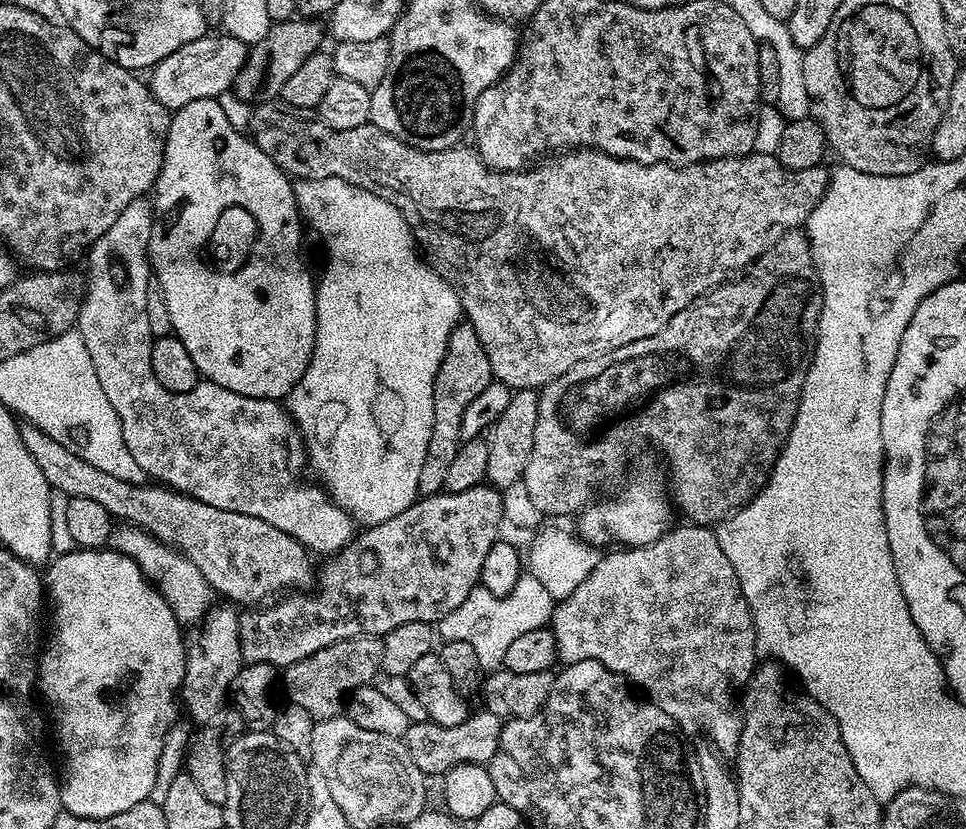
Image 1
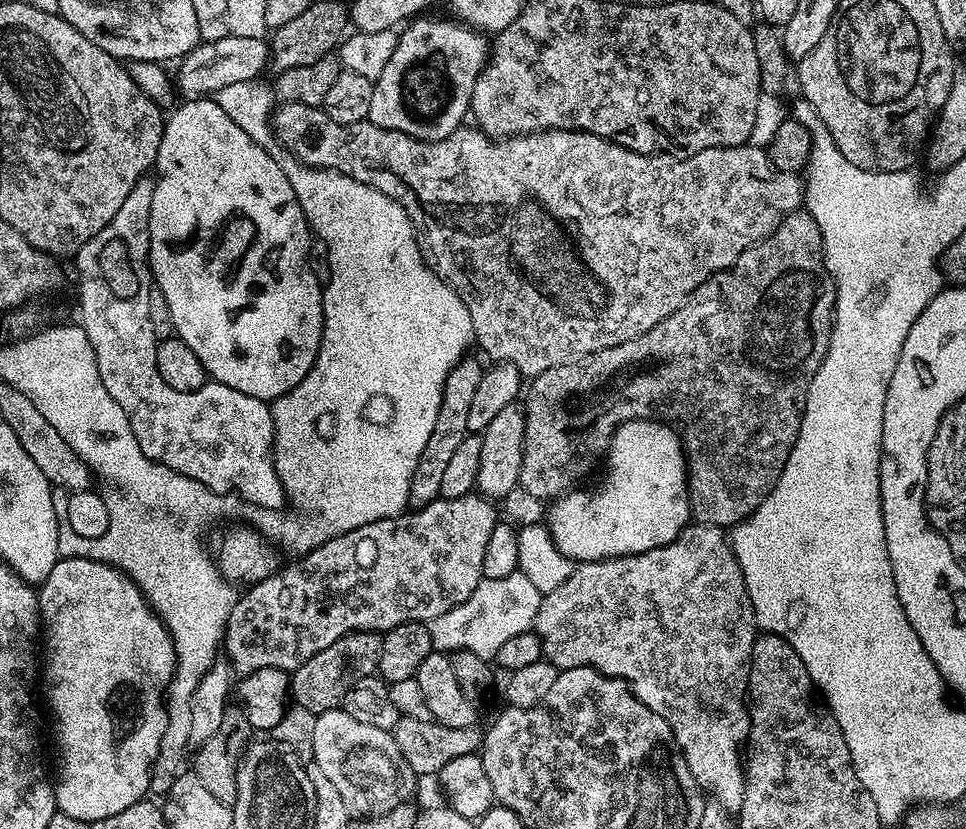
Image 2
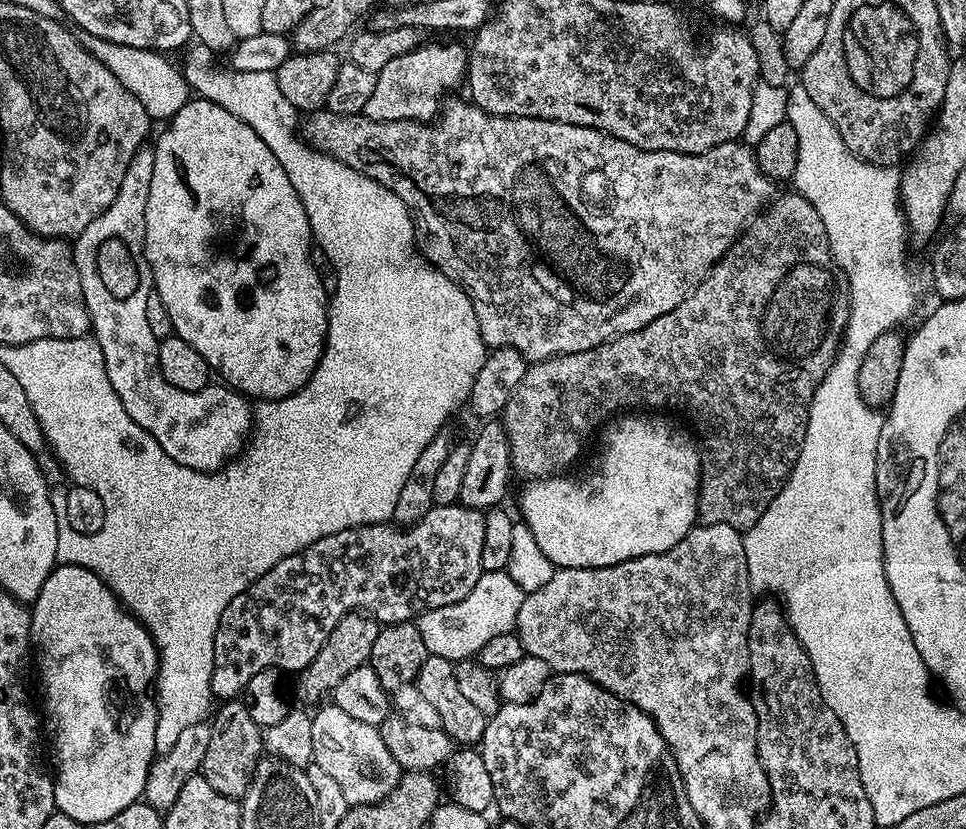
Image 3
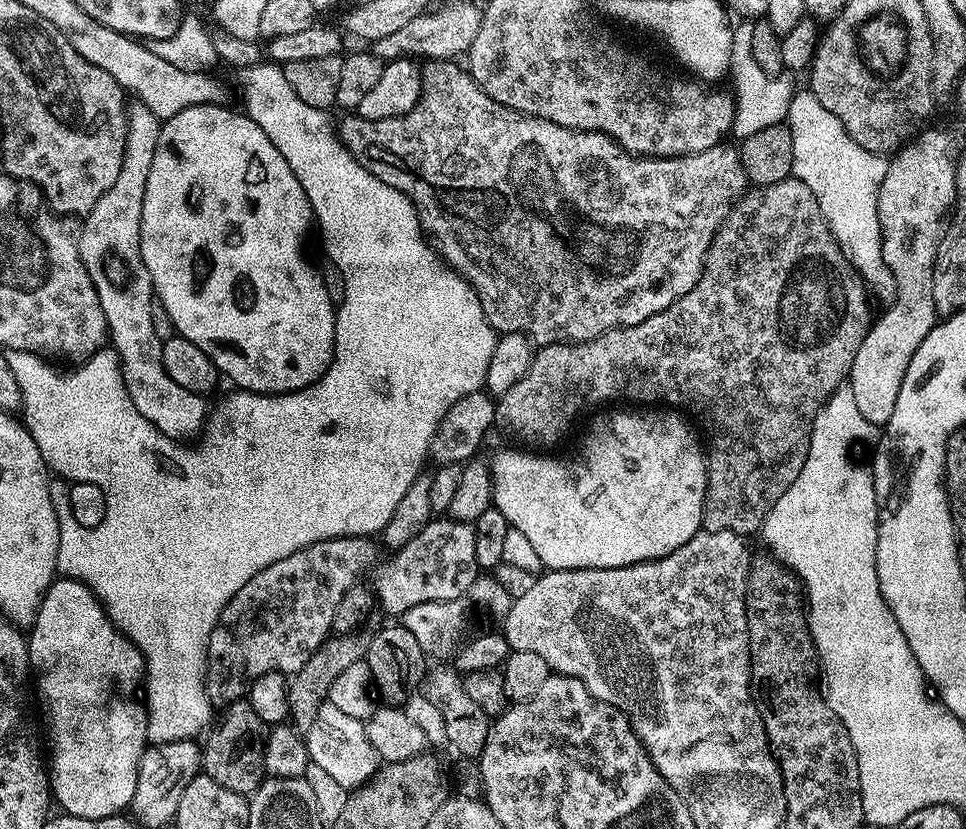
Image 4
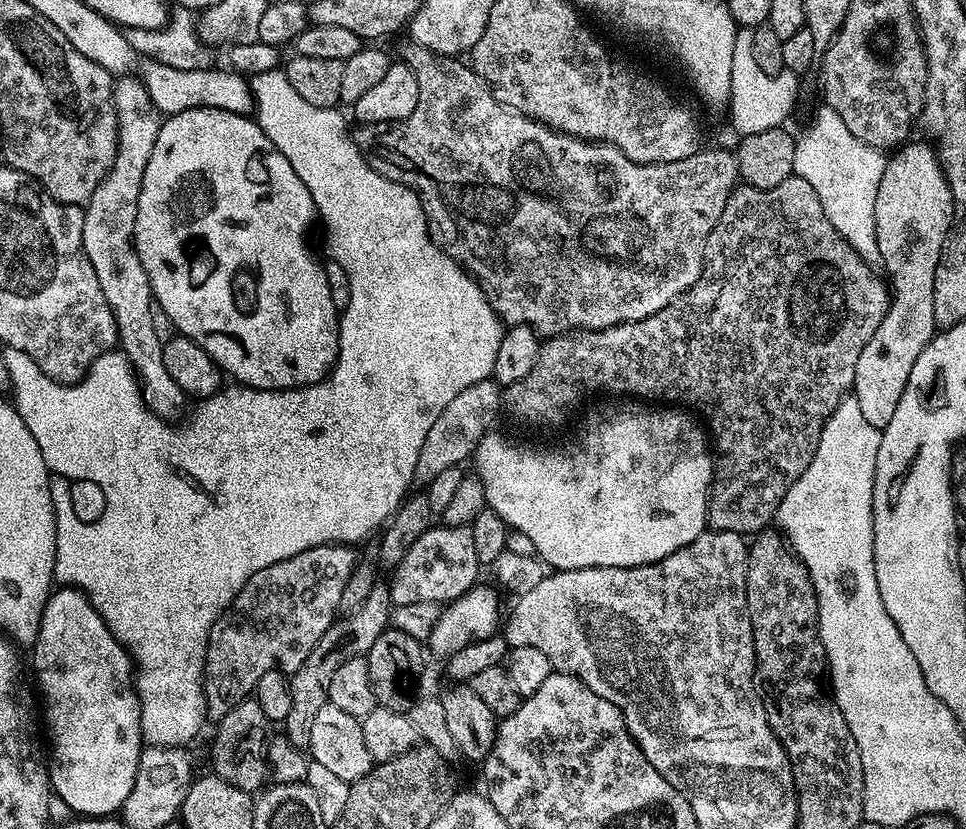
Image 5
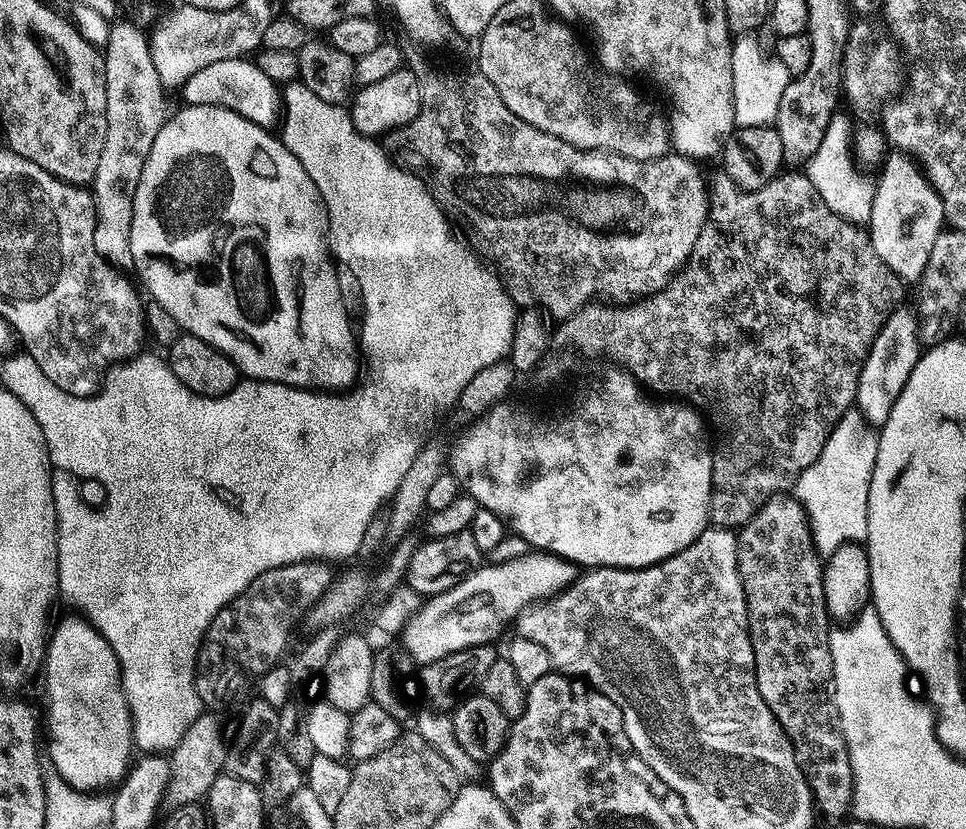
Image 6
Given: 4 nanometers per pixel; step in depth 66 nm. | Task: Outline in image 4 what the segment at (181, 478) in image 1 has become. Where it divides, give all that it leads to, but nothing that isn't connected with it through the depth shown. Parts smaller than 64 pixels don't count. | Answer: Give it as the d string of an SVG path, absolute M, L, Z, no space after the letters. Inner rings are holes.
M134 284L134 288L130 288L128 292L106 292L106 294L108 310L104 317L108 323L108 340L112 351L120 359L120 374L130 394L130 402L134 402L138 414L142 414L142 418L146 418L146 422L154 425L166 438L177 442L191 441L188 439L203 426L204 419L208 416L208 408L204 405L205 397L198 392L182 390L182 386L178 386L178 382L174 382L174 378L166 374L162 366L162 342L158 334L154 334L154 325L150 318L152 300L144 300L144 288L140 288L140 284Z

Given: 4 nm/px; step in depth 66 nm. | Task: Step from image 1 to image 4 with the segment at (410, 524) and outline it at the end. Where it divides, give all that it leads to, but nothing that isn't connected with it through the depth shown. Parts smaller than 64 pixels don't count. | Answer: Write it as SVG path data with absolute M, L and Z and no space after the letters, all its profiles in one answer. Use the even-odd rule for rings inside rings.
M433 518L424 527L422 534L418 534L418 538L410 538L410 542L406 542L406 546L395 549L391 555L389 560L381 562L371 587L374 589L379 607L382 606L388 613L396 614L396 616L402 616L406 610L412 606L421 605L422 602L463 599L478 577L476 559L474 558L472 524L463 524L460 520ZM339 536L322 542L314 542L286 558L266 566L222 610L208 643L208 669L206 670L206 694L213 709L223 710L236 700L247 697L248 688L262 674L282 672L302 673L306 662L310 662L317 650L324 647L333 631L335 608L343 595L357 583L356 575L364 568L368 552L355 536Z

